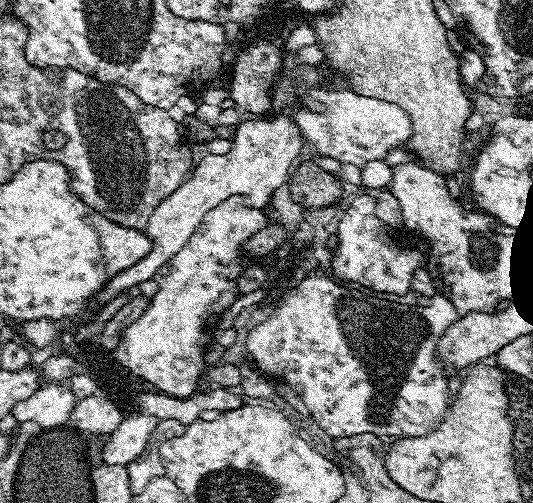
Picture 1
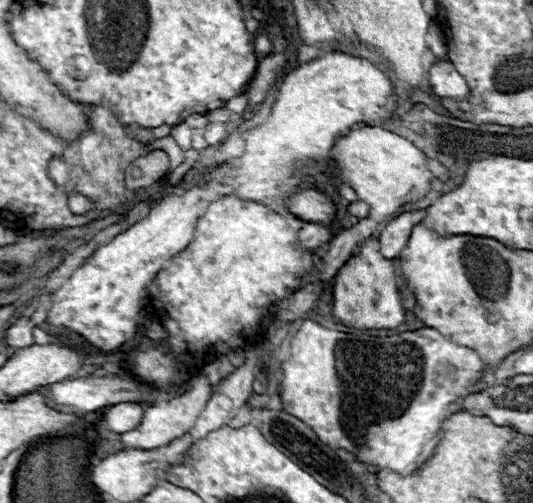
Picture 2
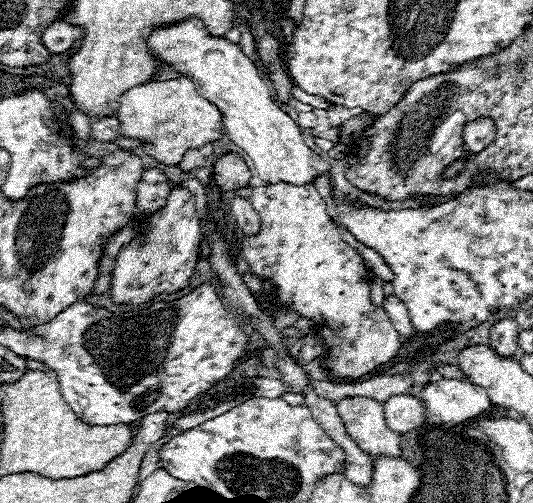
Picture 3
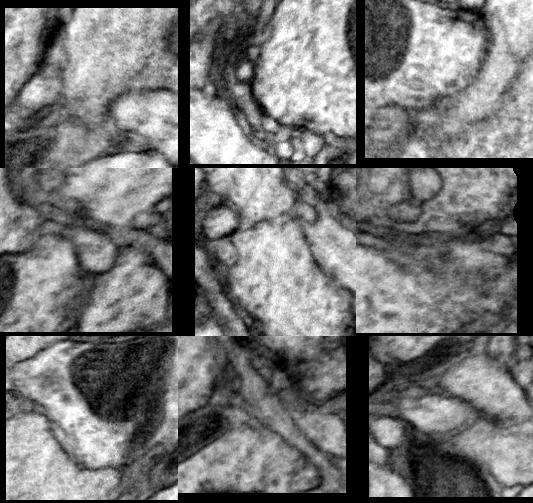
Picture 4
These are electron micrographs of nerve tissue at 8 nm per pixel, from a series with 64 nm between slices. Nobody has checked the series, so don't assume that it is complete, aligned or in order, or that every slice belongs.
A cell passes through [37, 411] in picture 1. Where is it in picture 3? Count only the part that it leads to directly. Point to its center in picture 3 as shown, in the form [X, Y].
[456, 401]

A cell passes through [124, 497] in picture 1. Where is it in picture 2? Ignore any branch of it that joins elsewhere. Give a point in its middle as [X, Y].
[127, 475]

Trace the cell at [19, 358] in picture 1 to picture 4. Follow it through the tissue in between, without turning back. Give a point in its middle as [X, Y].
[502, 346]

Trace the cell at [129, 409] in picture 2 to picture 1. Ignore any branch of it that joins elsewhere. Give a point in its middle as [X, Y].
[94, 416]

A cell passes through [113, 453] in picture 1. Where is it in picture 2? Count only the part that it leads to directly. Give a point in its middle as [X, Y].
[164, 421]

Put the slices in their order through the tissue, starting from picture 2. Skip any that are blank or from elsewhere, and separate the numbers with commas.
2, 4, 3, 1

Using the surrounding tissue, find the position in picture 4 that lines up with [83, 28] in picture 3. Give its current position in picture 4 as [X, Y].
[52, 90]

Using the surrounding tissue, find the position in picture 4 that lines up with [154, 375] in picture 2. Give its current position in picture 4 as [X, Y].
[332, 383]

